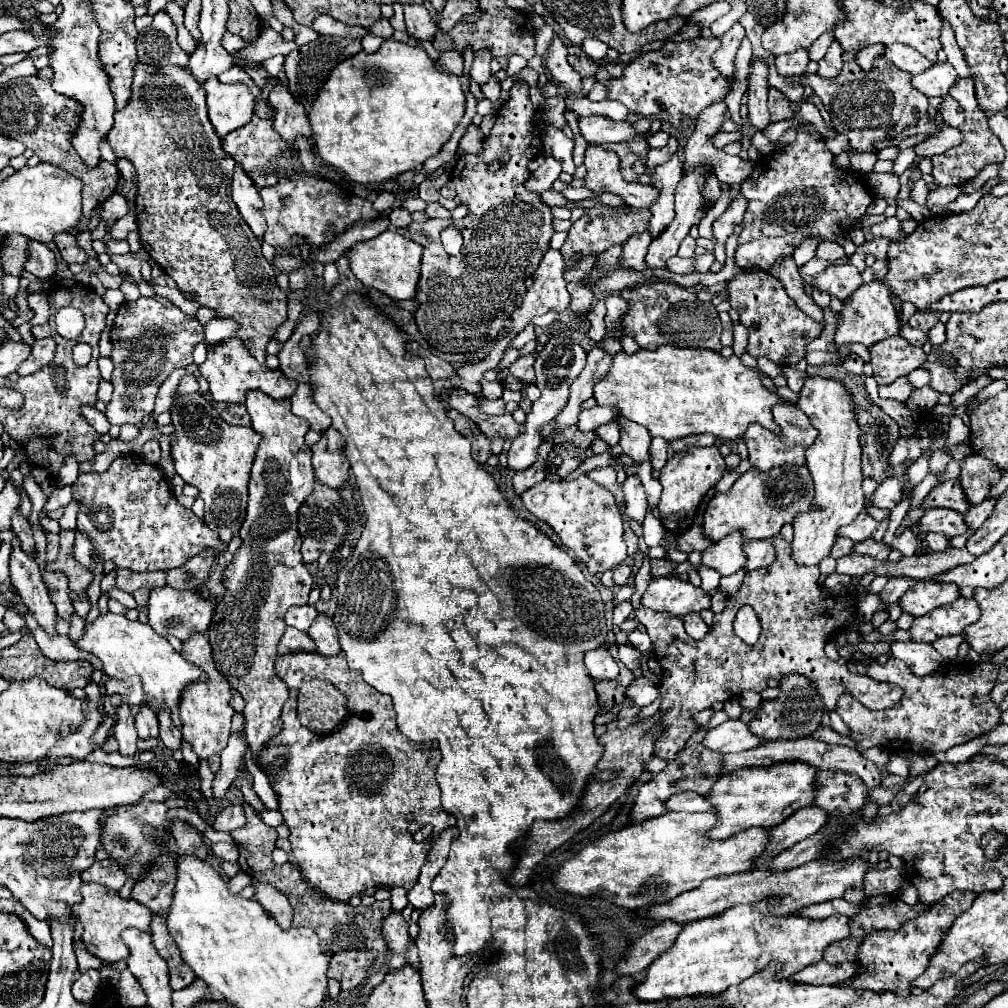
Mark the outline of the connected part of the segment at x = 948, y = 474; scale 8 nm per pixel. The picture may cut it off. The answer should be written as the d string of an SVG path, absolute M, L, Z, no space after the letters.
M963 459L952 460L945 468L944 472L938 476L939 482L957 480L960 475L960 466Z

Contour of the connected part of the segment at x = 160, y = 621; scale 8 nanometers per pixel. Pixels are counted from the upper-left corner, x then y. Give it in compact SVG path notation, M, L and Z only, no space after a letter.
M164 586L164 588L150 590L150 598L146 602L146 610L148 610L150 626L160 636L164 636L164 638L176 636L178 640L184 642L184 640L188 640L190 634L194 634L194 632L206 632L208 630L208 622L212 620L214 604L216 604L214 600L204 600L196 592L174 590L170 586Z

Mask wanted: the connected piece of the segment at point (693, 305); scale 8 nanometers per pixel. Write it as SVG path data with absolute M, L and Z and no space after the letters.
M648 282L636 288L624 288L620 296L628 302L628 314L620 322L620 332L634 338L640 348L656 350L670 344L680 348L706 348L720 352L722 324L712 302L700 302L696 292L672 282Z

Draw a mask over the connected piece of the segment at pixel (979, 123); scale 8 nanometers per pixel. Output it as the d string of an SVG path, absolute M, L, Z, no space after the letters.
M958 78L956 84L950 90L950 96L954 100L958 100L960 108L966 112L966 120L960 124L960 132L964 136L960 146L954 146L952 150L946 150L944 154L932 156L932 178L936 186L962 186L968 180L972 180L974 176L978 176L978 172L992 162L1002 162L1004 160L1004 146L1000 144L998 136L992 134L986 114L980 114L978 106L976 106L976 98L974 98L974 82L972 78Z

